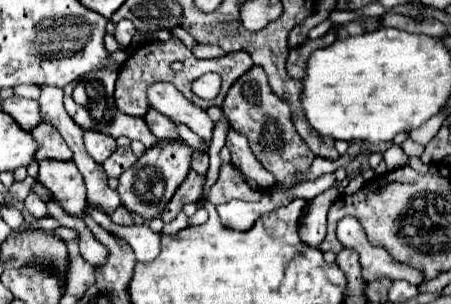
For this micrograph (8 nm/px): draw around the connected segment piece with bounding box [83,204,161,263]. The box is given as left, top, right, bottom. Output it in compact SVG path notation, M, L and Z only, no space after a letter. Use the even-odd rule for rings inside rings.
M88 204L84 207L84 214L90 215L93 220L112 234L126 240L132 247L136 260L142 263L153 261L160 253L160 233L153 232L147 224L120 226L111 221L103 213L91 209Z

